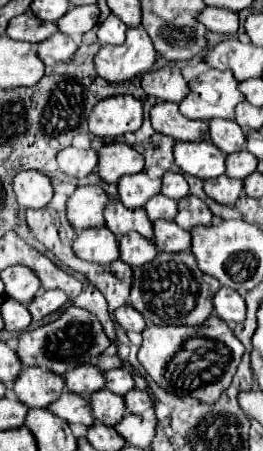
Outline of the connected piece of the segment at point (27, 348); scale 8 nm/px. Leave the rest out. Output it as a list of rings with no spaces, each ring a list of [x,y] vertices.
[[[69,305],[57,321],[43,325],[39,329],[33,329],[33,331],[27,329],[27,331],[19,333],[17,355],[25,367],[37,365],[37,367],[41,367],[41,369],[45,367],[57,375],[65,375],[65,371],[69,371],[77,365],[89,363],[93,357],[99,357],[109,345],[111,345],[111,341],[103,333],[99,319],[93,313],[89,313],[87,309]]]

